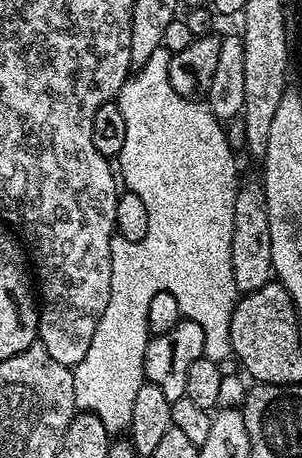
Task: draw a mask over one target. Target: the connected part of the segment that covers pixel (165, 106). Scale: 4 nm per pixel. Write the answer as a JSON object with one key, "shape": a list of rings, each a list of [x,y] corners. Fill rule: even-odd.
{"shape":[[[165,47],[153,50],[149,62],[138,65],[137,71],[128,75],[117,97],[121,114],[125,114],[125,146],[121,146],[121,154],[117,157],[117,172],[122,187],[145,202],[145,211],[149,213],[149,234],[145,234],[145,238],[136,244],[112,243],[113,278],[109,306],[105,306],[105,314],[101,314],[97,330],[93,330],[93,342],[89,342],[85,358],[73,369],[76,409],[96,416],[111,434],[123,434],[130,429],[133,402],[137,390],[141,390],[145,382],[143,359],[149,339],[147,315],[153,294],[168,292],[177,298],[180,317],[201,326],[207,339],[205,355],[213,362],[219,364],[233,356],[229,326],[237,293],[233,282],[231,243],[233,206],[237,202],[241,175],[235,165],[237,156],[231,151],[224,125],[211,113],[206,103],[198,99],[186,100],[177,94],[177,90],[173,90],[173,82],[169,82],[171,57],[172,52]]]}

